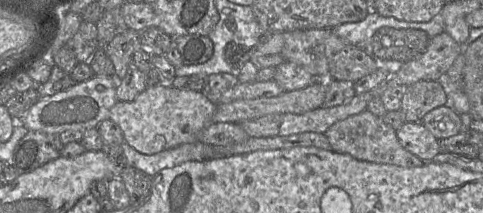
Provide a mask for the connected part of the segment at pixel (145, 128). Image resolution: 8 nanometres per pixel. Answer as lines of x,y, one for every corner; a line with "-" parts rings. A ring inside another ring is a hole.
164,84
147,87
133,101
117,101
110,109
109,119
119,125
127,144
142,154
153,155
196,142
198,134
212,123
216,107
205,92
181,90

